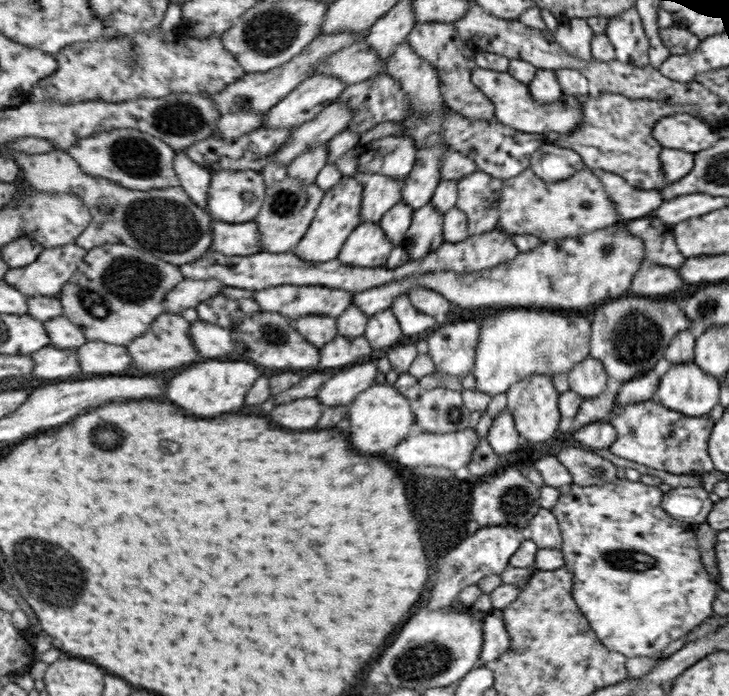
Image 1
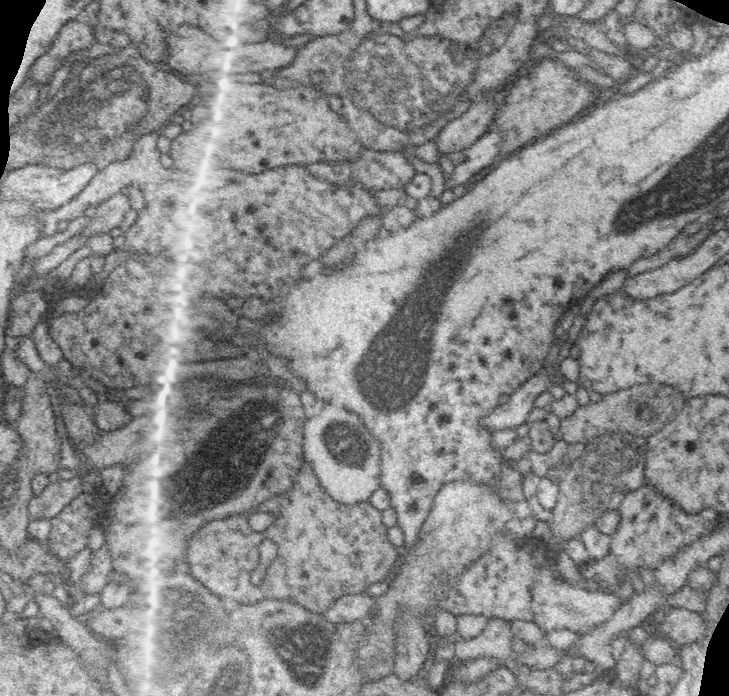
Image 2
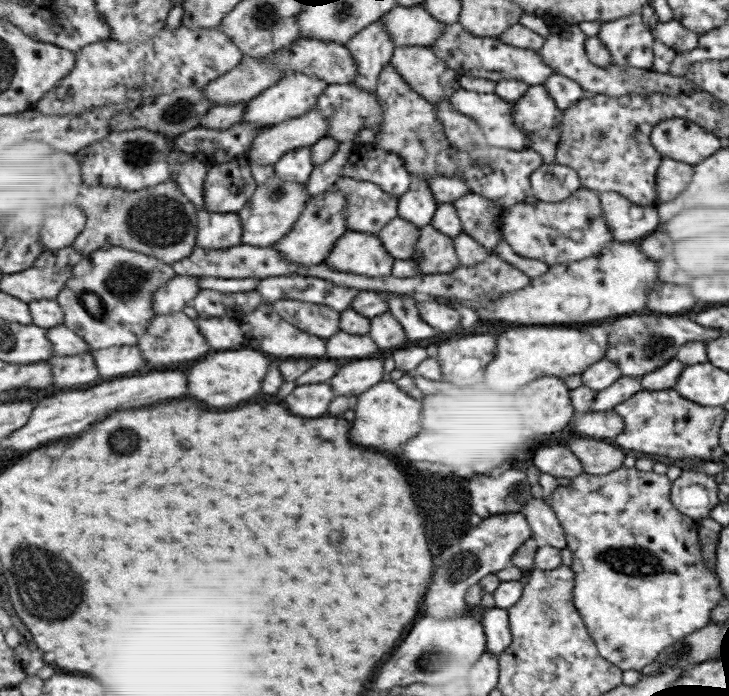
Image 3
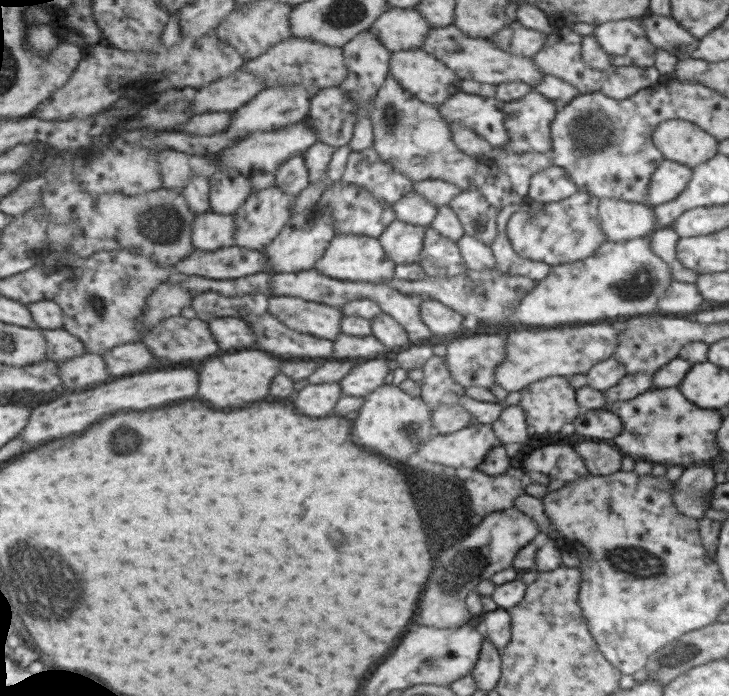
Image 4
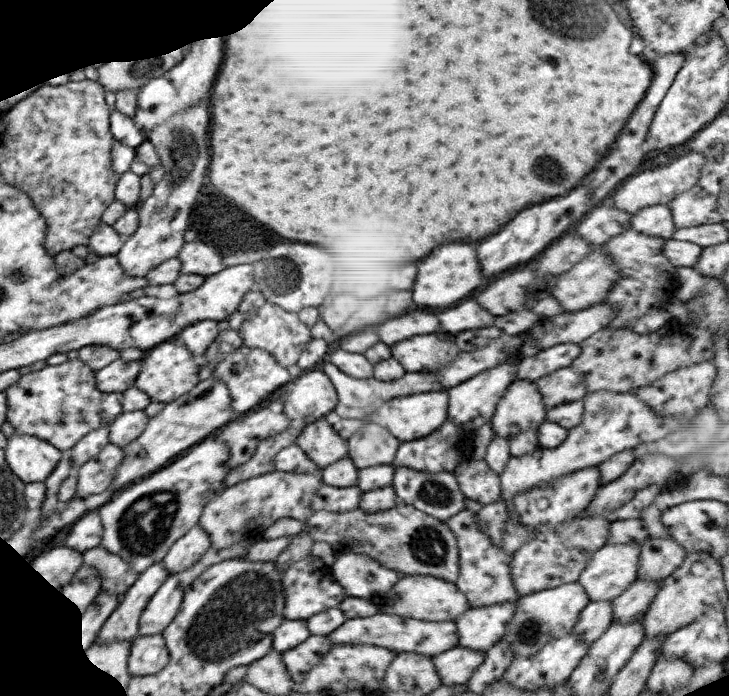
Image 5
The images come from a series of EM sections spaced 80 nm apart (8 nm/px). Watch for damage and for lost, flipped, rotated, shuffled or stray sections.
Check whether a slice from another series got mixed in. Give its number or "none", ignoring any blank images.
2

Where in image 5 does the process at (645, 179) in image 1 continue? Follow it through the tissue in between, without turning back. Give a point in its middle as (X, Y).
(228, 612)

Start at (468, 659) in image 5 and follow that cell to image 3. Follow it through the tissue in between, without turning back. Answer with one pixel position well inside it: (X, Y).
(447, 5)

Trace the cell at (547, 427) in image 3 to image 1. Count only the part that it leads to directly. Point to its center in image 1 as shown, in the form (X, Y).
(537, 411)

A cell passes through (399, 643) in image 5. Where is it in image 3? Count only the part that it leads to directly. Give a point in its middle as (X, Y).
(487, 58)

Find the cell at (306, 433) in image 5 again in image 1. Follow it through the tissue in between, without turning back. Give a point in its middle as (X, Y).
(425, 234)

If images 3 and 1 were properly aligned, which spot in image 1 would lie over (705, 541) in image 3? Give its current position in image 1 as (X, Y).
(703, 543)

